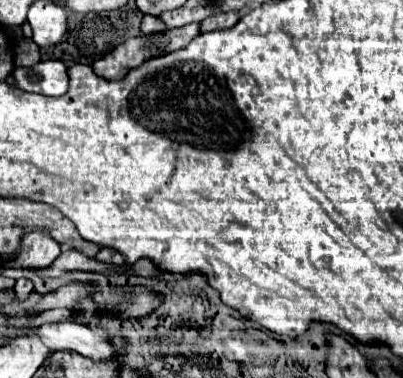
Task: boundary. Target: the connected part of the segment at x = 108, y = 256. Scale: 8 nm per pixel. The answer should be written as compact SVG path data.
M101 248L99 254L95 256L95 260L103 262L103 264L113 264L113 266L121 266L123 264L121 254L117 254L115 250L109 250L109 248Z

